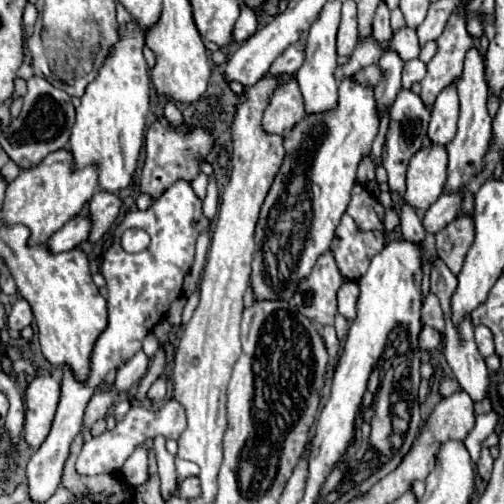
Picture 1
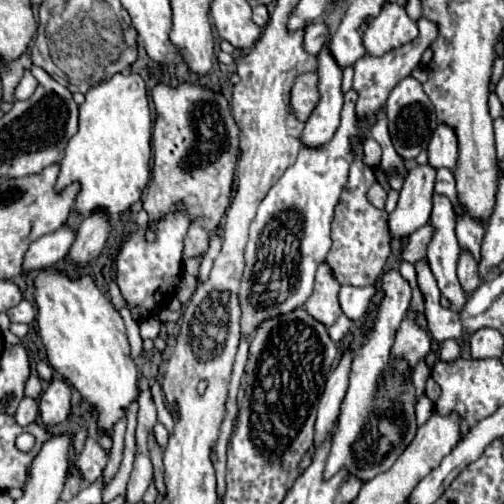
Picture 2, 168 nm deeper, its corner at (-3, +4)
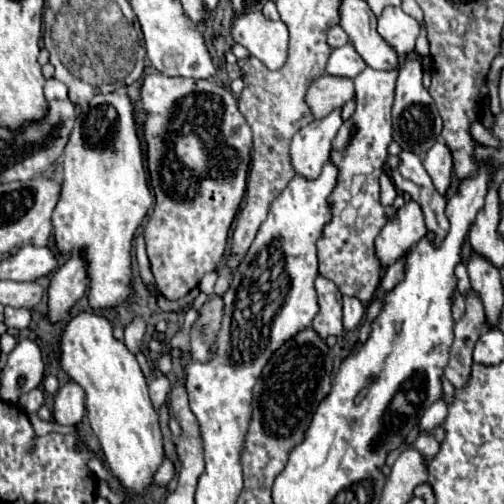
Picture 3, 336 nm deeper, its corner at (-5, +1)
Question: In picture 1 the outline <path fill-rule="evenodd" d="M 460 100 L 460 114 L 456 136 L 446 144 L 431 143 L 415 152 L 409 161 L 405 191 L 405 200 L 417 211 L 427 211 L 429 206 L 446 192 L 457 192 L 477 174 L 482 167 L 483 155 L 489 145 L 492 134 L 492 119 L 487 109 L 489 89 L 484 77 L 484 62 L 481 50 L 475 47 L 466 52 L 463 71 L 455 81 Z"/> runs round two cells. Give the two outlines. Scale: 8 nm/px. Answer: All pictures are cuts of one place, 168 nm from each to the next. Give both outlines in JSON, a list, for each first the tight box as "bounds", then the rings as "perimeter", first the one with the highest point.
[{"bounds":[446,47,492,192],"perimeter":[[[475,47],[466,52],[463,71],[455,81],[460,100],[460,114],[456,136],[446,144],[448,152],[448,169],[446,192],[457,192],[477,174],[482,167],[483,155],[489,145],[492,134],[492,119],[487,109],[489,89],[484,77],[484,62],[481,50]]]},{"bounds":[405,143,448,211],"perimeter":[[[431,143],[415,152],[409,161],[405,200],[417,211],[427,211],[438,200],[447,184],[448,152],[446,146]]]}]

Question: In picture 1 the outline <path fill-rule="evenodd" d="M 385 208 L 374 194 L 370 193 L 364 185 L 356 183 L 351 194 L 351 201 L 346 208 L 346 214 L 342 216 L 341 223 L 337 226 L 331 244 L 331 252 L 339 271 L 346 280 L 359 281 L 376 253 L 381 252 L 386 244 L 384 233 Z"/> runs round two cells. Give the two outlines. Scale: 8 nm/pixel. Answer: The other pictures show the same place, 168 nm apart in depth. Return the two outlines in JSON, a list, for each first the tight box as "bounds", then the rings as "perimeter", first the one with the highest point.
[{"bounds":[346,183,386,232],"perimeter":[[[356,183],[353,187],[346,213],[353,218],[357,228],[363,232],[386,232],[384,229],[385,208],[378,197],[360,183]]]},{"bounds":[331,213,386,281],"perimeter":[[[347,213],[342,216],[331,244],[331,252],[346,280],[359,281],[376,253],[386,244],[384,233],[363,232]]]}]

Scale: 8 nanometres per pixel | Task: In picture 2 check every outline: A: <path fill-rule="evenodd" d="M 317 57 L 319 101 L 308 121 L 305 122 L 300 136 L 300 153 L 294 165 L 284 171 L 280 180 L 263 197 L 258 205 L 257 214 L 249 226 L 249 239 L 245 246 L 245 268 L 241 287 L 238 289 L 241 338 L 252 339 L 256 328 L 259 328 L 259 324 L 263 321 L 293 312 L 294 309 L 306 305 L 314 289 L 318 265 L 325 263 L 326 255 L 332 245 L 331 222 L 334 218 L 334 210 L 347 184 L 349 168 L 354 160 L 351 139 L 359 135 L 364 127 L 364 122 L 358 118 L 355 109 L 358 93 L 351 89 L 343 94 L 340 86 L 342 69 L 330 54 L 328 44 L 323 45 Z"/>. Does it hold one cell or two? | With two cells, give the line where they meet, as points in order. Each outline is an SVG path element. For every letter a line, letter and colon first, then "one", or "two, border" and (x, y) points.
A: two, border (345, 95), (340, 111), (339, 123), (333, 136), (318, 147), (301, 147)

